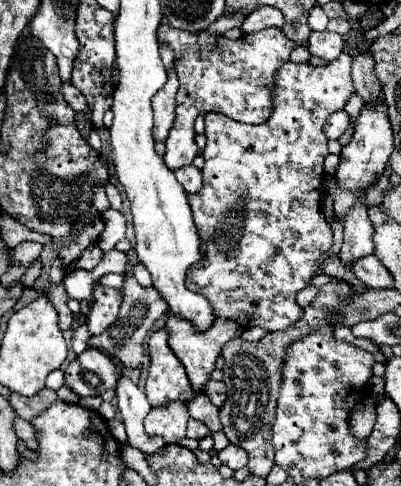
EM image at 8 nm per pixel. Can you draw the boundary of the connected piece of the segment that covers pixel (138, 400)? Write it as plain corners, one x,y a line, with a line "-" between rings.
125,376
119,378
115,392
117,392
117,408
127,428
127,444
141,450
145,456
155,456
163,452
163,448
167,446
165,440
161,436
147,436
143,428
145,416
151,410
145,392

